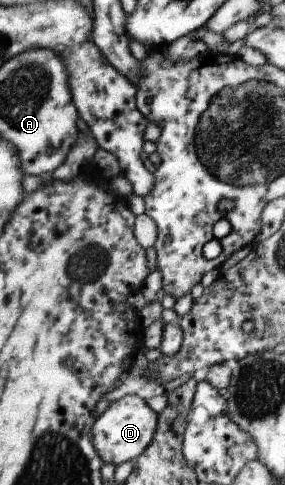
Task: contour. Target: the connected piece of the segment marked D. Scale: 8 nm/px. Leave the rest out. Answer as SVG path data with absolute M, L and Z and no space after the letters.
M125 395L111 402L92 424L92 445L104 464L115 466L134 461L151 444L156 433L158 415L137 395Z

